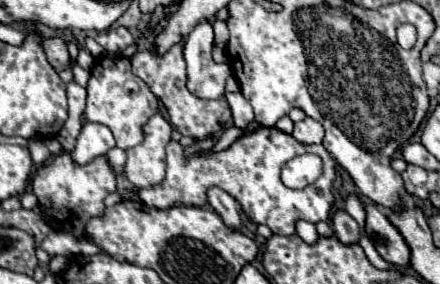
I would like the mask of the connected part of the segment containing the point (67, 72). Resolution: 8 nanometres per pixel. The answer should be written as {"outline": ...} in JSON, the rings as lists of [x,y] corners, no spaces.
{"outline":[[[43,38],[43,46],[45,46],[45,54],[51,62],[51,66],[55,68],[55,72],[59,74],[59,78],[69,84],[73,82],[73,70],[71,70],[71,56],[67,52],[67,46],[63,40],[59,38]]]}

